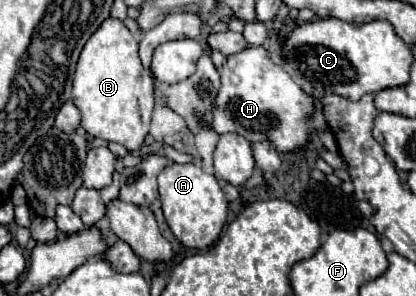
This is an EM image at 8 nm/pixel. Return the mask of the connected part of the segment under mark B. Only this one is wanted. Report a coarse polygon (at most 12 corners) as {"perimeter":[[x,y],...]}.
{"perimeter":[[121,20],[83,46],[71,100],[95,138],[137,150],[151,70]]}

